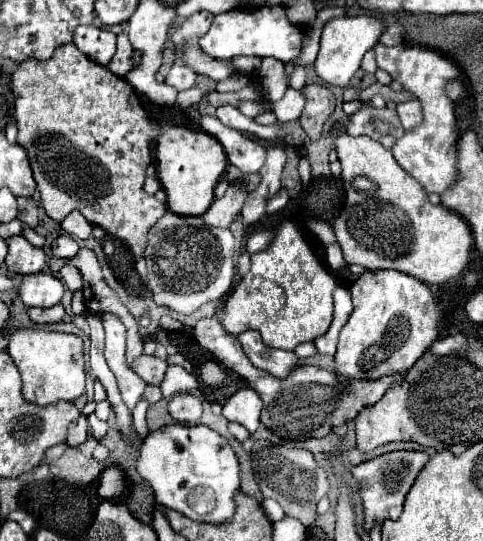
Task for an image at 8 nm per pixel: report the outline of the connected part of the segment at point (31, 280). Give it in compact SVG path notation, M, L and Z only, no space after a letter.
M38 272L24 276L18 292L28 308L50 308L62 300L64 286L56 276Z

